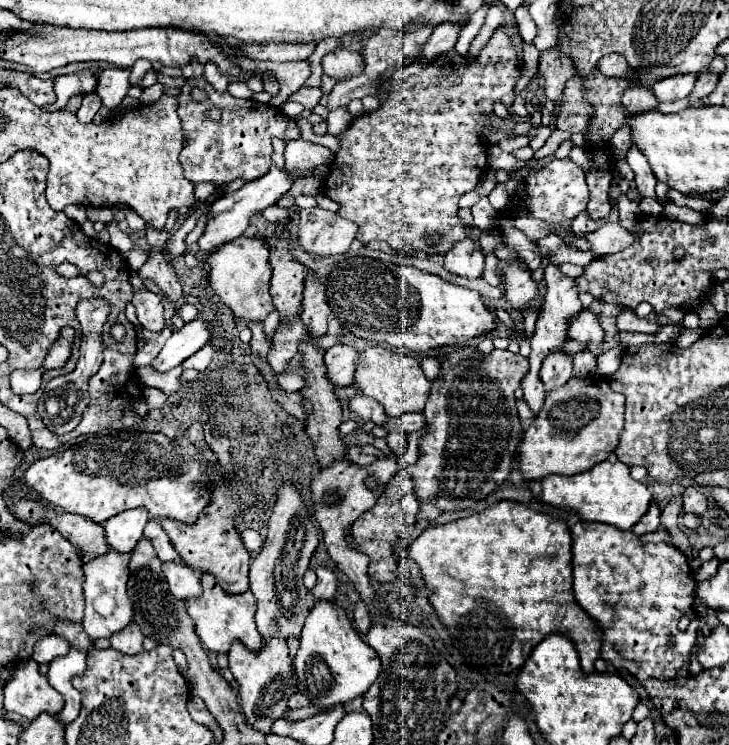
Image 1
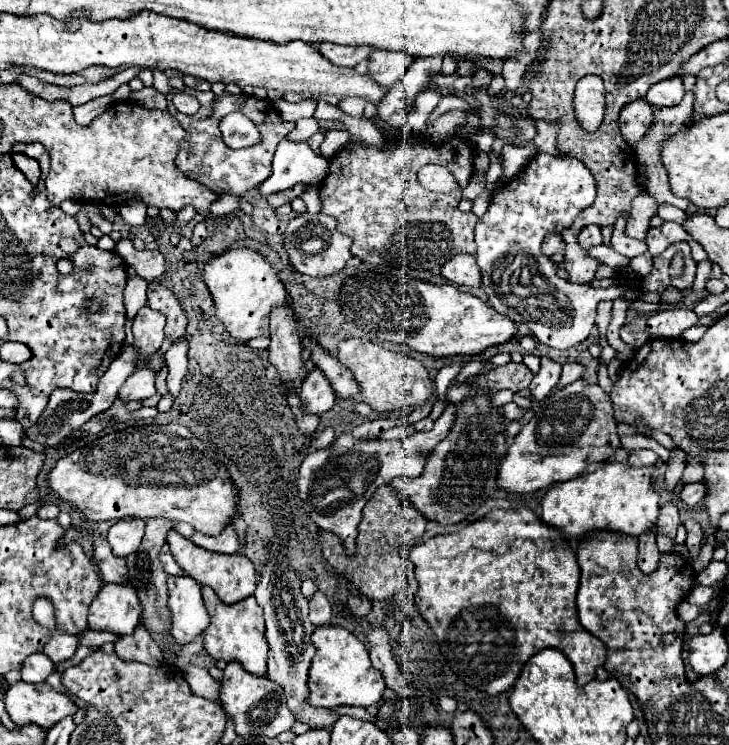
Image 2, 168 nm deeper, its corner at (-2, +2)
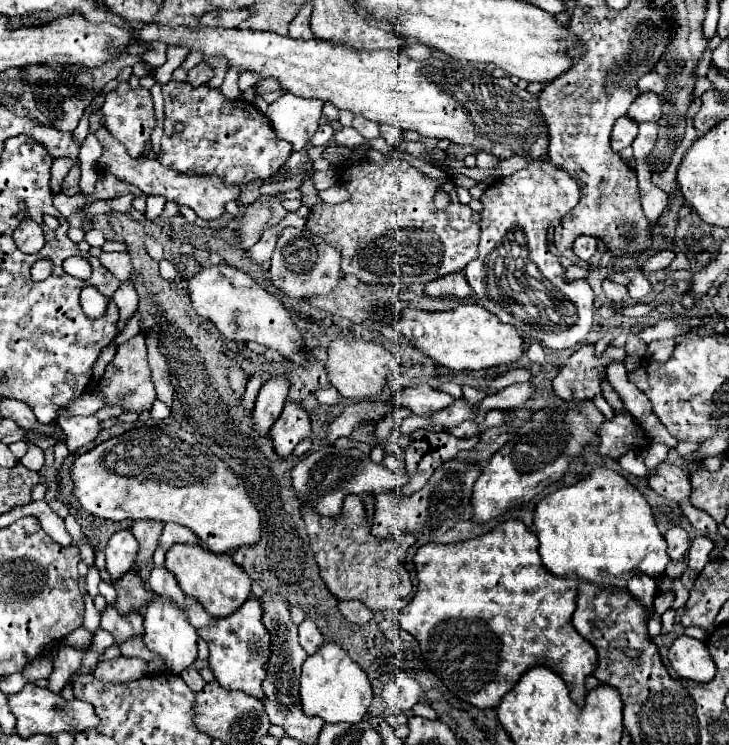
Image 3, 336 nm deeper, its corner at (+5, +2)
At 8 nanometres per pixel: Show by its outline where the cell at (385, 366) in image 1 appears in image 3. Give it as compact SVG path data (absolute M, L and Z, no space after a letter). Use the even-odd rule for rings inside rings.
M336 338L328 346L328 360L324 364L328 372L330 384L346 398L346 400L372 400L376 398L388 382L388 376L394 374L394 366L400 364L398 358L374 342L354 340L354 338Z

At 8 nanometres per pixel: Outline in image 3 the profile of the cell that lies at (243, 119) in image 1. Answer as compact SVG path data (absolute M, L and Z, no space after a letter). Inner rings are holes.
M176 80L164 84L162 94L166 120L158 162L176 172L190 172L196 176L214 174L230 186L240 186L276 174L292 152L290 142L276 136L268 118L252 102L242 98L228 100L220 90L208 86L192 88ZM176 122L184 124L184 132L174 130Z

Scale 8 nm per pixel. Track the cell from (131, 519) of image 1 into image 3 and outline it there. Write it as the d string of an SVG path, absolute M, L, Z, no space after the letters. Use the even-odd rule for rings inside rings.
M118 530L108 538L108 544L104 548L106 570L114 580L136 568L134 566L136 552L138 552L138 540L130 530Z

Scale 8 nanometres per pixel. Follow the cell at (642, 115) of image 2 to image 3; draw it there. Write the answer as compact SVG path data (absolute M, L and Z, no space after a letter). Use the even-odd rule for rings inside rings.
M622 116L616 120L616 124L612 128L612 148L616 152L620 152L622 148L630 146L636 136L638 136L638 124L634 124L632 118Z

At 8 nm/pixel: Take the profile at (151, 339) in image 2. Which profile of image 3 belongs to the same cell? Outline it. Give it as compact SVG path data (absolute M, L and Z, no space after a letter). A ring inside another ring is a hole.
M138 332L134 338L130 338L128 342L120 344L116 348L116 356L114 356L112 364L106 366L106 372L98 382L98 392L102 392L102 396L106 398L106 402L110 406L122 404L126 410L138 410L138 412L152 408L156 392L154 392L154 384L152 384L152 378L150 378L146 334Z

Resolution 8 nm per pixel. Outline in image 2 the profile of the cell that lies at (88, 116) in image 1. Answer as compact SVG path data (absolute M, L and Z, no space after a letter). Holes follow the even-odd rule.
M101 96L101 98L93 98L85 104L79 104L79 106L73 106L73 116L75 120L81 124L81 126L89 126L97 116L101 116L109 104L113 102L113 96Z

